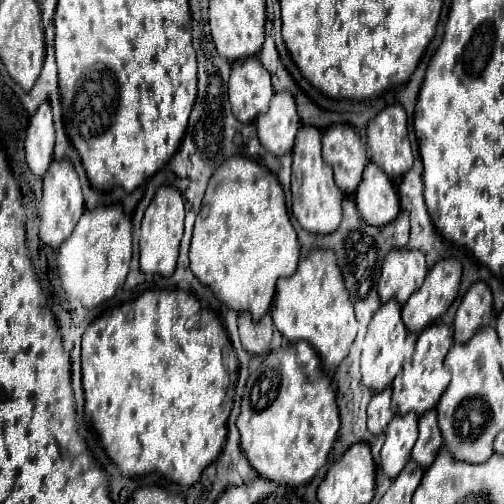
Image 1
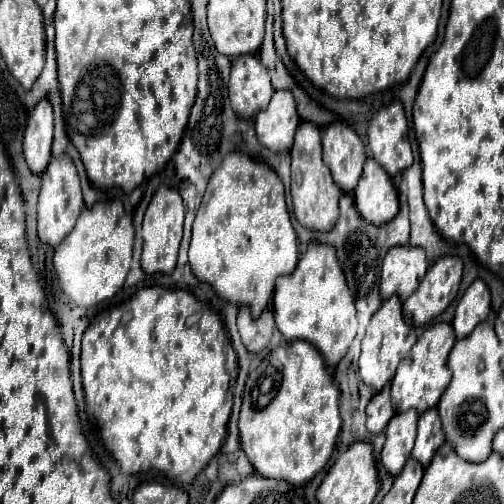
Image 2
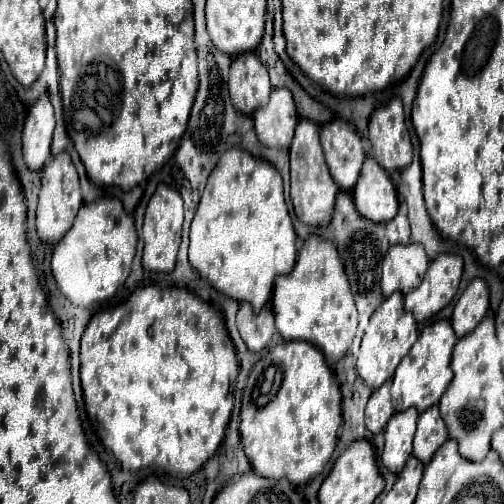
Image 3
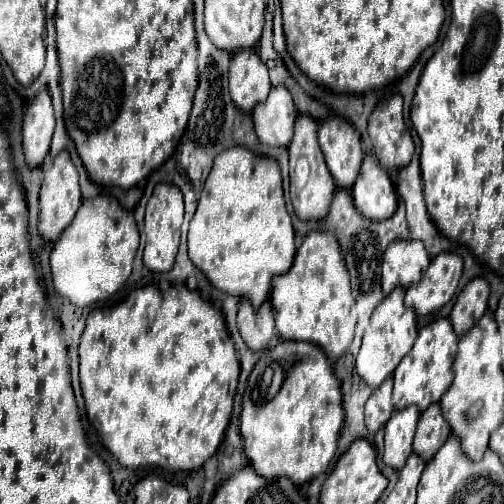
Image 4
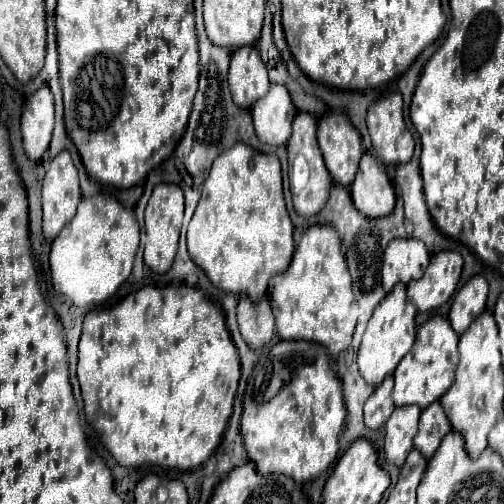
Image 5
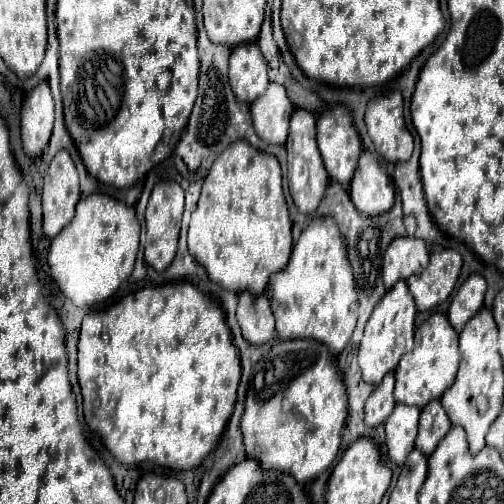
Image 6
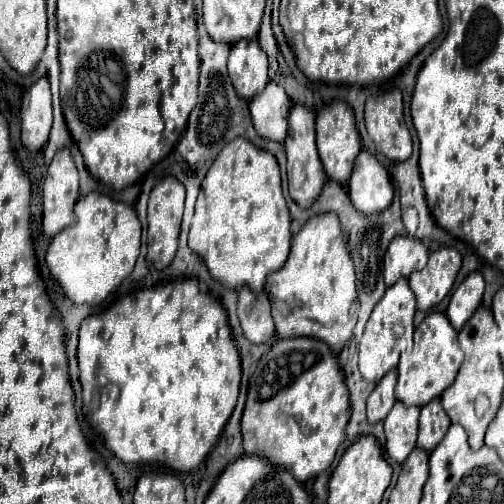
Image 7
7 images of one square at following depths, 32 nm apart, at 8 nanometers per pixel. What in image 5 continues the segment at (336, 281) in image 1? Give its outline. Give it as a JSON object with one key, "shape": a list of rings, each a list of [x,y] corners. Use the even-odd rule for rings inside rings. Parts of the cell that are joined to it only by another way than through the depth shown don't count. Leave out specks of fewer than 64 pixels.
{"shape":[[[314,224],[304,230],[288,270],[270,278],[270,304],[276,318],[276,332],[282,340],[314,340],[328,348],[330,356],[336,358],[352,342],[356,326],[356,298],[352,292],[352,276],[346,264],[340,236],[332,224]]]}

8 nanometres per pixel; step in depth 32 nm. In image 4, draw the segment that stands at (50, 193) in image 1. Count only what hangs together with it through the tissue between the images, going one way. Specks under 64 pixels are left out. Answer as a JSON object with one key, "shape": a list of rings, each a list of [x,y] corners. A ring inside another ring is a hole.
{"shape":[[[64,150],[54,158],[52,168],[44,174],[44,182],[42,182],[42,190],[40,190],[40,224],[38,224],[38,230],[40,230],[44,240],[54,242],[60,236],[60,232],[76,216],[80,200],[82,200],[82,196],[80,196],[80,186],[78,186],[78,172],[70,160],[70,154]]]}

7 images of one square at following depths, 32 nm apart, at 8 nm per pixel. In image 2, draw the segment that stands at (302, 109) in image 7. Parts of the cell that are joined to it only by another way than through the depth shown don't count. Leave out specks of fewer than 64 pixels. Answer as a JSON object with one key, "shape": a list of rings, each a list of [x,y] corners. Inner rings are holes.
{"shape":[[[302,122],[296,130],[294,144],[290,150],[292,156],[292,204],[296,220],[312,230],[326,232],[334,226],[338,218],[338,198],[340,188],[334,184],[330,168],[322,160],[322,144],[320,144],[320,128],[312,122]]]}

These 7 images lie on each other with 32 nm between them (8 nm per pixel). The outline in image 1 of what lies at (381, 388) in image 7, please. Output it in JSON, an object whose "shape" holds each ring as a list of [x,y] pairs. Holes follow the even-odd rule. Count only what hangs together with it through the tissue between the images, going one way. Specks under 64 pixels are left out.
{"shape":[[[386,386],[382,392],[374,394],[368,404],[368,430],[372,434],[382,434],[392,416],[394,412],[390,408],[390,386]]]}

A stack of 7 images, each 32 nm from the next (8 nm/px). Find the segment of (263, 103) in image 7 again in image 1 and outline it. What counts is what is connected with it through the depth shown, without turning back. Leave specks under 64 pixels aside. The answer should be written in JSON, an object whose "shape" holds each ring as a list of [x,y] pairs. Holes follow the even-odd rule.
{"shape":[[[276,92],[272,96],[268,112],[256,116],[256,128],[260,144],[280,156],[292,150],[296,132],[300,128],[300,118],[296,114],[296,102],[290,92]]]}

